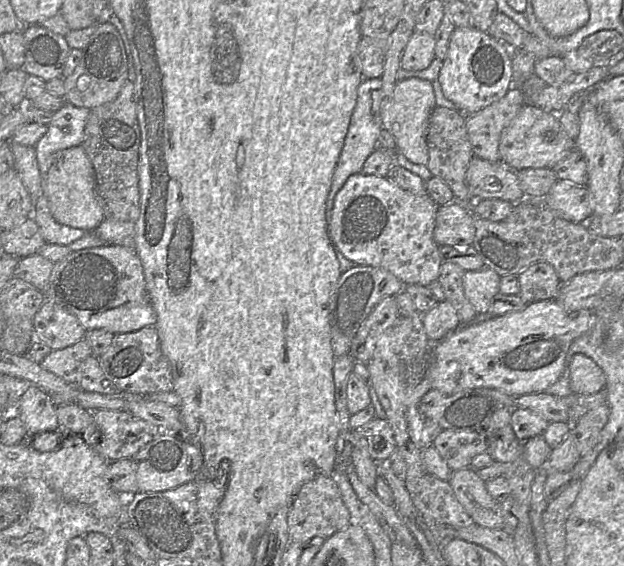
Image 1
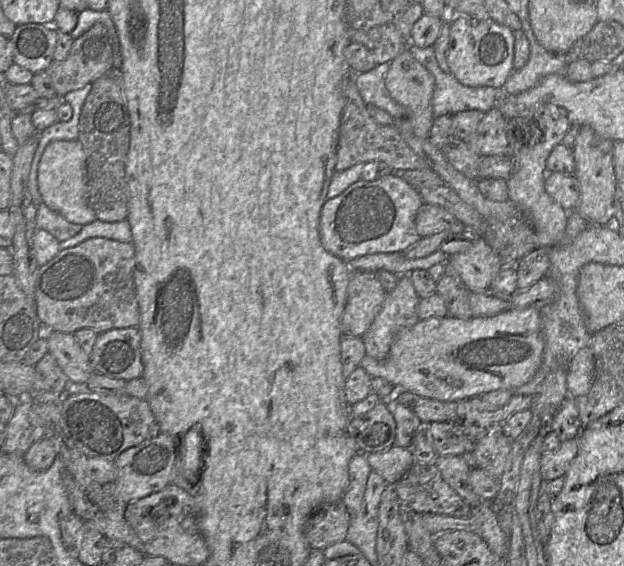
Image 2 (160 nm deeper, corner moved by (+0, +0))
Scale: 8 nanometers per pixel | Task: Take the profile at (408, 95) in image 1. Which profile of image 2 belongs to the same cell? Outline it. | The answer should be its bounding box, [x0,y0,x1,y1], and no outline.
[385,48,434,139]

